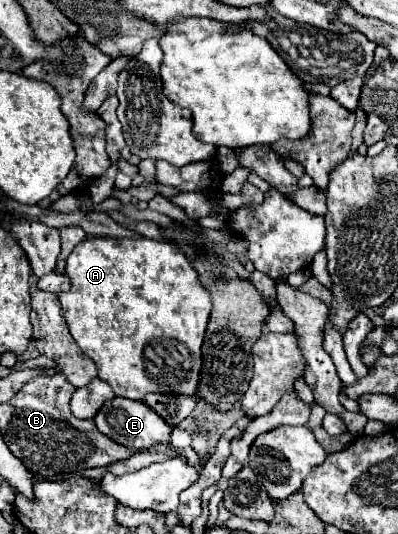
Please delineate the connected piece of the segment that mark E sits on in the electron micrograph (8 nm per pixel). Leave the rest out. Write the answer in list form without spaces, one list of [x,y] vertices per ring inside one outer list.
[[[115,396],[113,400],[105,402],[105,406],[101,406],[101,410],[93,420],[105,436],[109,436],[111,440],[131,450],[143,450],[157,442],[169,442],[169,436],[171,436],[171,426],[167,426],[159,414],[153,414],[153,410],[149,410],[149,406],[145,406],[145,402],[141,400],[127,400],[127,398]]]

